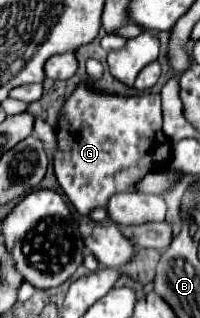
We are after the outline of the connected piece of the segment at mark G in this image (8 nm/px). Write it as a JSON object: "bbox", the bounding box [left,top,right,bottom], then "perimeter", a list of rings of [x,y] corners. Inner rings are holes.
{"bbox":[53,83,171,215],"perimeter":[[[79,83],[59,109],[55,135],[57,151],[53,167],[57,181],[81,215],[89,215],[95,207],[105,207],[117,193],[133,193],[135,185],[153,169],[165,167],[171,159],[171,143],[161,131],[161,97],[159,93],[143,93],[123,97],[93,89]]]}

